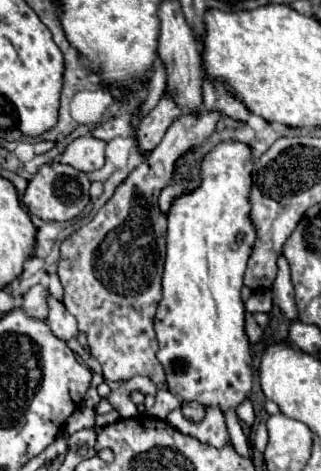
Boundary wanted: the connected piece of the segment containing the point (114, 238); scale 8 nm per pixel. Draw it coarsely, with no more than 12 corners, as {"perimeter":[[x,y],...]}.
{"perimeter":[[182,113],[64,239],[58,277],[106,381],[166,383],[158,207],[220,113]]}

